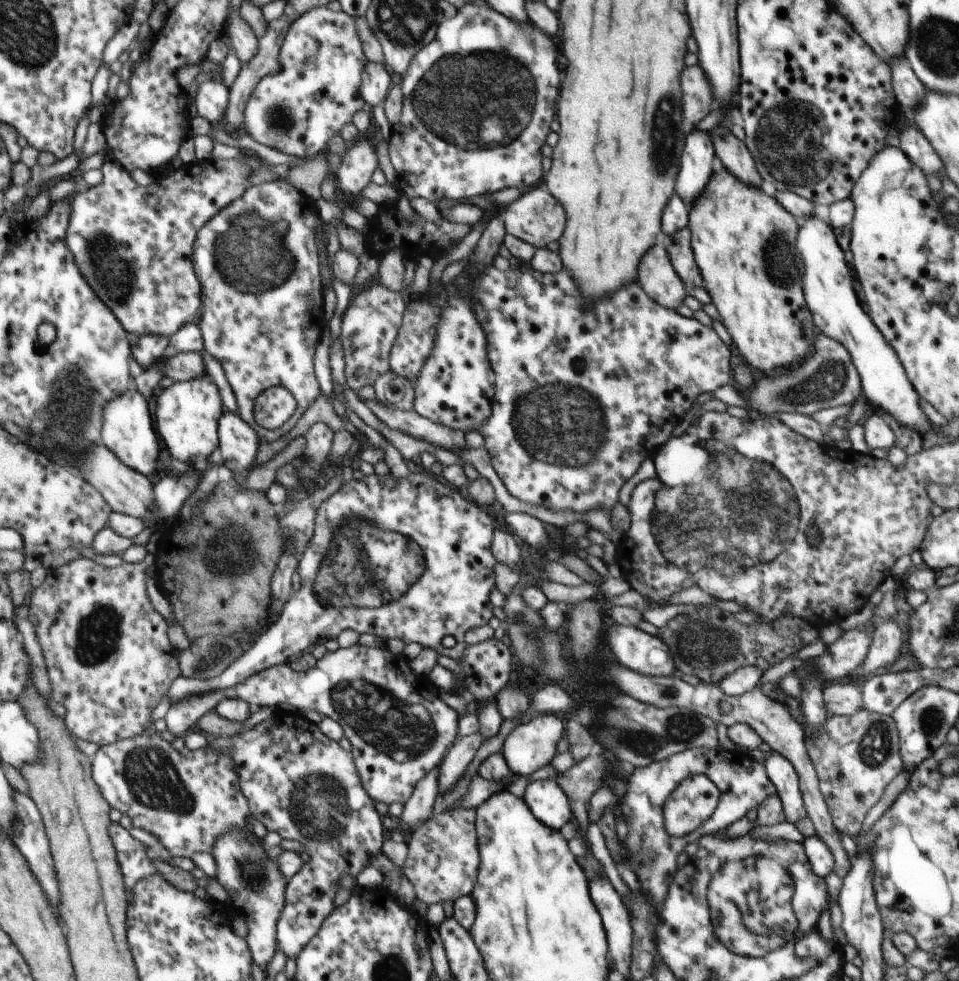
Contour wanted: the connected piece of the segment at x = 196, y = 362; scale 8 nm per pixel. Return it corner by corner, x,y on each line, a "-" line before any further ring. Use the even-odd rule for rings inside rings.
187,352
166,358
160,358
159,364
166,364
164,374
175,382
188,382
198,376
206,376
206,365
201,353

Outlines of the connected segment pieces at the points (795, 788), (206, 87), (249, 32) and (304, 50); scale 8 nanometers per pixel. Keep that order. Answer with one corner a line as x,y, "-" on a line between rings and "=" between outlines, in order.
774,751
766,753
763,765
770,782
774,784
781,798
786,821
798,824
804,818
808,818
800,792
800,780
792,763
779,752
=
208,80
198,86
195,105
202,118
208,120
210,124
214,122
219,124
228,110
229,100
229,88
223,82
=
229,10
228,28
226,33
232,42
232,48
241,64
248,64
256,52
258,52
258,38
254,31
238,14
239,10
=
318,7
306,12
290,25
278,55
280,69
258,82
246,104
243,133
260,144
295,156
296,161
328,152
330,138
339,135
342,127
352,123
354,114
365,103
360,96
360,85
367,58
354,20
355,17
348,16
344,11
336,12
328,7

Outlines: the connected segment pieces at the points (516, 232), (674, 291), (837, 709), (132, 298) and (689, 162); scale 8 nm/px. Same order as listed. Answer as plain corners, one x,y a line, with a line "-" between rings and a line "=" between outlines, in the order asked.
544,186
532,188
530,192
526,192
514,200
503,210
502,219
506,233
526,241
537,249
546,247
550,242
558,240
564,232
564,226
566,226
564,208
548,190
544,190
=
661,243
654,245
638,264
638,283
656,304
674,310
684,304
686,286
674,270
=
836,682
823,687
824,706
829,713
836,715
854,715
862,711
861,683
=
253,153
245,156
238,156
232,159
222,159
215,161
213,158
206,159
204,161
196,161
189,165
184,165
180,169
174,169
169,176
162,178
160,182
154,180
148,186
138,185
130,173
121,166
120,163
111,160
108,156
105,163
101,167
101,171
104,177
102,184
98,186
86,187
83,185
79,193
74,193
72,200
70,200
70,208
72,208
72,214
70,214
70,226
68,232
66,232
66,244
70,252
73,253
74,262
78,266
78,270
82,272
82,276
86,278
86,282
90,284
90,288
94,290
105,301
105,304
109,306
110,310
114,313
114,316
121,321
121,324
125,325
126,332
132,332
136,336
146,335
160,335
170,338
174,336
176,332
180,331
185,324
194,320
194,314
196,310
200,308
200,290
202,290
200,281
194,274
194,264
192,262
192,253
194,250
194,242
196,242
196,234
198,230
208,222
212,220
218,212
222,212
224,208
229,207
234,200
238,200
248,188
252,188
252,184
248,182
250,174
254,170
260,170
262,168
261,159
=
691,127
687,136
674,193
690,208
706,188
718,162
710,132

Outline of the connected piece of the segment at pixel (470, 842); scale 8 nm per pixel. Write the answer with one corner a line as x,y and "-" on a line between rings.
455,808
433,814
411,834
402,870
422,902
454,902
474,890
480,864
475,822
475,808

